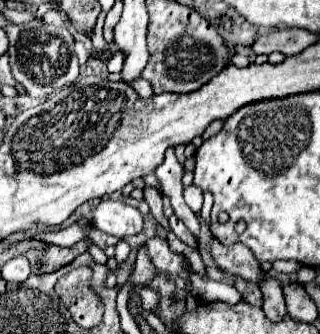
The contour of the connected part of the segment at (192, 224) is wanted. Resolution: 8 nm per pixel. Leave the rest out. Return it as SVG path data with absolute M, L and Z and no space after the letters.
M168 147L166 157L156 167L154 175L156 175L158 183L160 183L160 193L170 199L176 217L180 217L184 221L184 225L192 231L192 235L198 237L200 223L198 223L196 215L192 213L192 209L182 199L182 189L184 189L182 187L182 175L184 175L184 169L182 169L182 165L178 163L178 159L174 155L174 147Z

